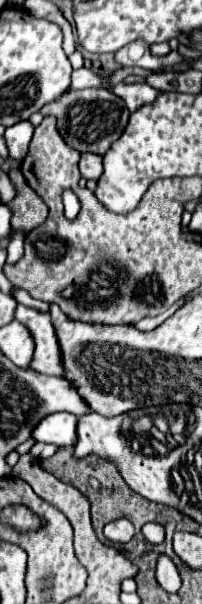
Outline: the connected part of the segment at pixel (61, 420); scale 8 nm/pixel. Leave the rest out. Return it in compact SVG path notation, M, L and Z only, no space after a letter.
M55 413L35 427L33 437L41 443L73 447L77 443L77 417L71 413Z

